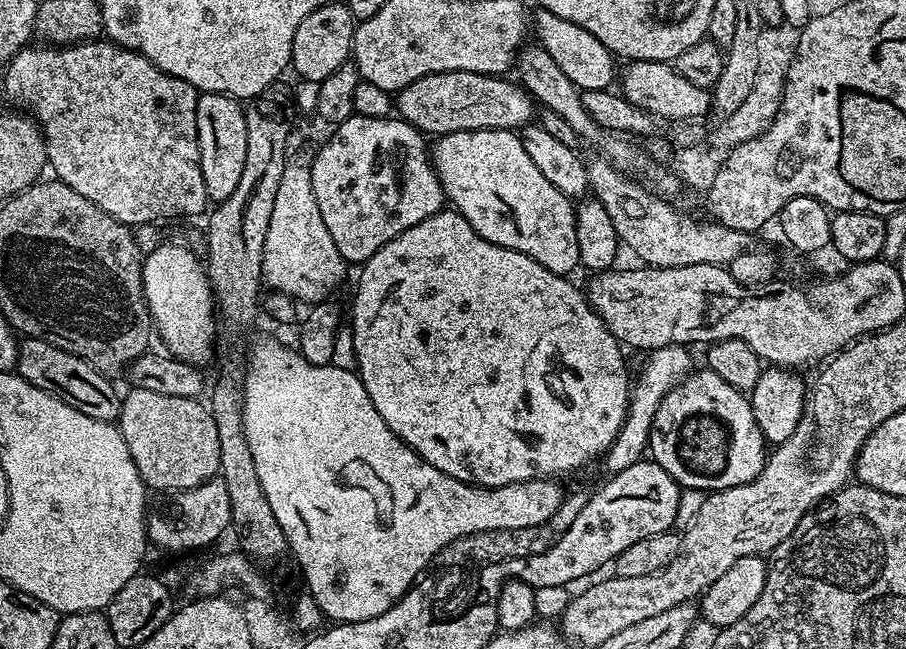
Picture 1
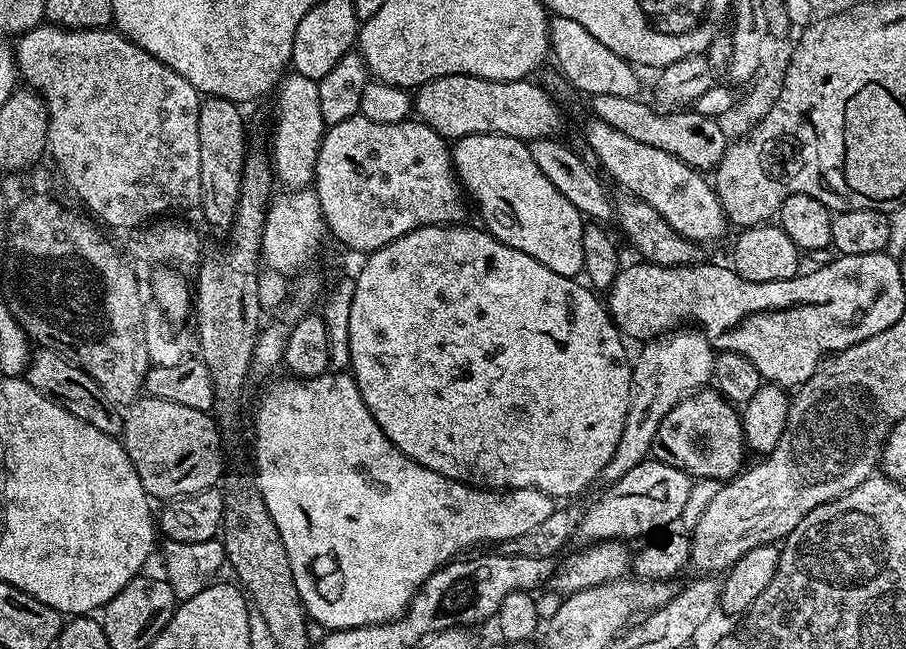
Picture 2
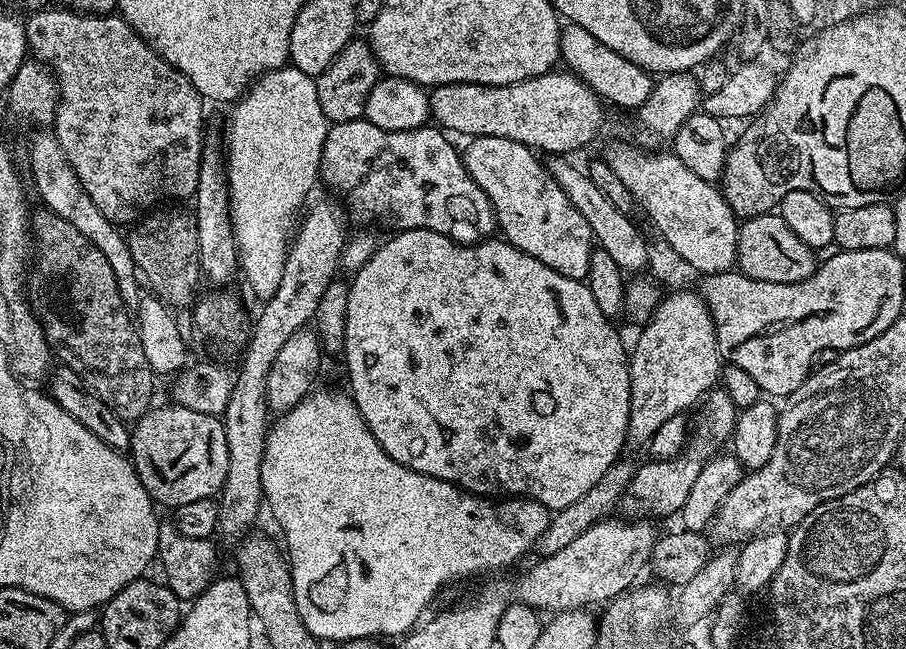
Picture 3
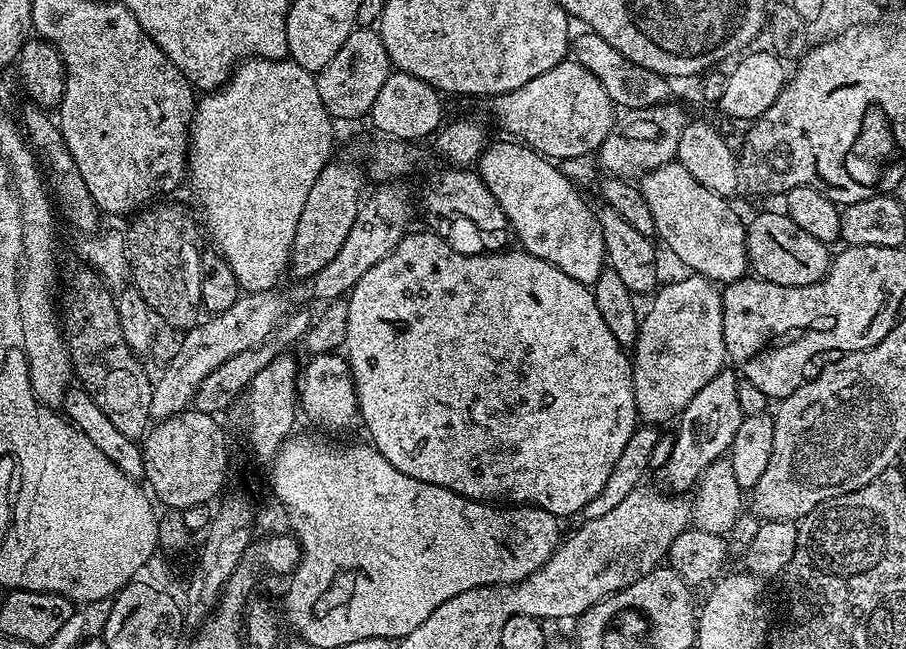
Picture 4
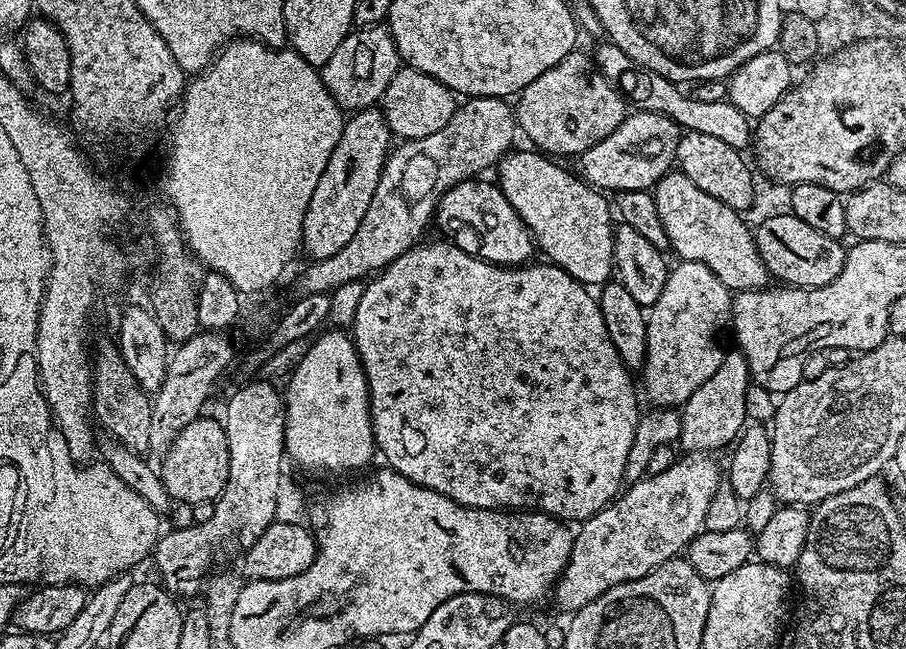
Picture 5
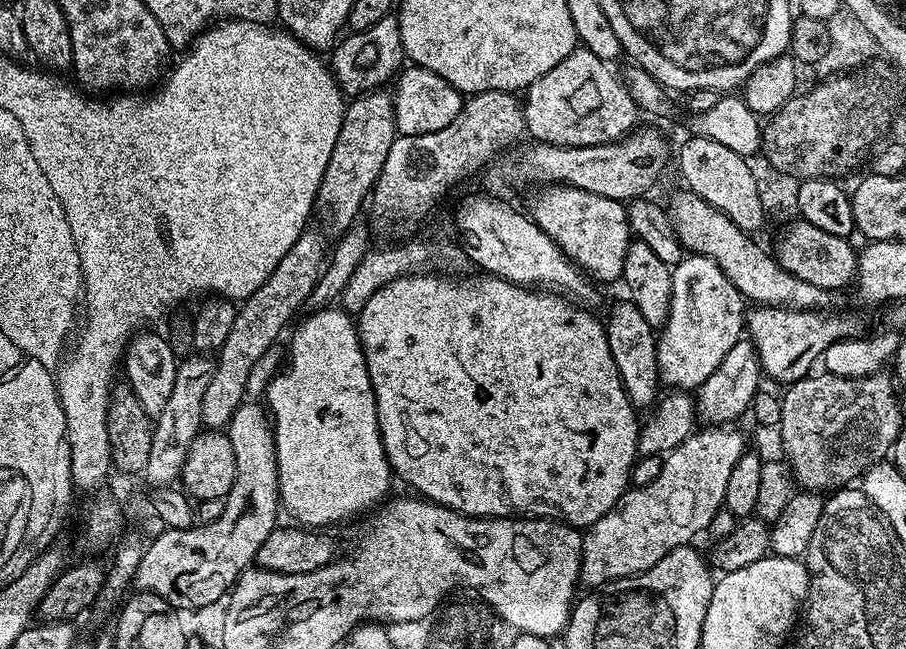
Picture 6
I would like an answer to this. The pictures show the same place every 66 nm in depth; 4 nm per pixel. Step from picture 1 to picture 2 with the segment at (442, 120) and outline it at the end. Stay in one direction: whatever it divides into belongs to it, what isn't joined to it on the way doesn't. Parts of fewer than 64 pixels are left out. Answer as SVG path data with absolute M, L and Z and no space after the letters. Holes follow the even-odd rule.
M450 74L442 78L434 78L430 82L421 84L414 92L414 116L421 120L430 130L434 130L449 142L455 142L464 136L474 134L498 134L518 138L525 142L552 138L563 126L564 120L560 117L561 105L539 83L532 84L527 80L487 80L474 78L466 74Z

